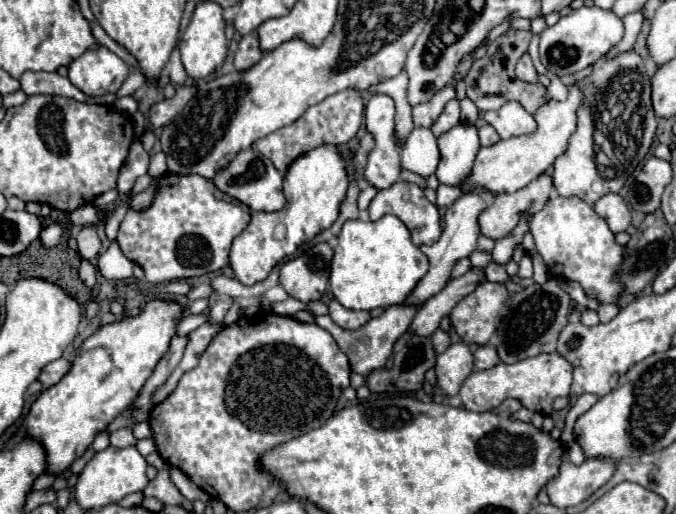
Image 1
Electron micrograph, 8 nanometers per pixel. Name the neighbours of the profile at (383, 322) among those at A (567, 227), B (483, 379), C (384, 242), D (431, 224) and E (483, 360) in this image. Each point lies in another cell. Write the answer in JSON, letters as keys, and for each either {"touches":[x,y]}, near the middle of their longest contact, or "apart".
{"A":"apart","B":"apart","C":{"touches":[394,304]},"D":"apart","E":"apart"}

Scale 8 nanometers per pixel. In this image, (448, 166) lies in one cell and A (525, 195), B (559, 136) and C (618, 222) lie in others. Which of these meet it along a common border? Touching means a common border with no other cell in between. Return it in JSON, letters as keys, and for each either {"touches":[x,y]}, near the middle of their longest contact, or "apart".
{"A":"apart","B":{"touches":[471,167]},"C":"apart"}

